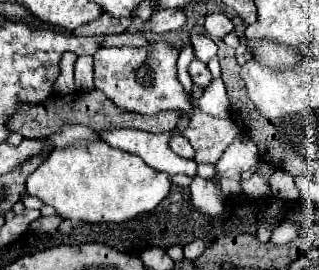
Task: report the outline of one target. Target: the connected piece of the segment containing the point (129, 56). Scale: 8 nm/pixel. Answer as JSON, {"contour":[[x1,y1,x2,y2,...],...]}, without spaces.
{"contour":[[152,42,152,46,114,46,102,48,94,54,94,88,102,90,116,106,140,114,154,114,162,110,178,110,188,114,192,104,186,98,178,78,176,60,180,48,168,42]]}

